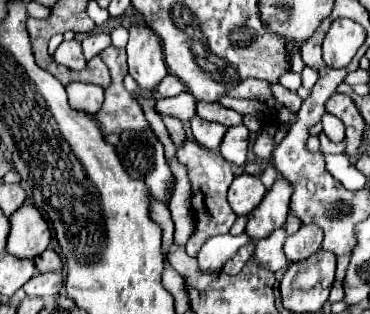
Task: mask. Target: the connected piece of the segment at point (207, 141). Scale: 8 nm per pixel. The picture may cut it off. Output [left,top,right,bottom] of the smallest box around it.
[192,117,226,151]

